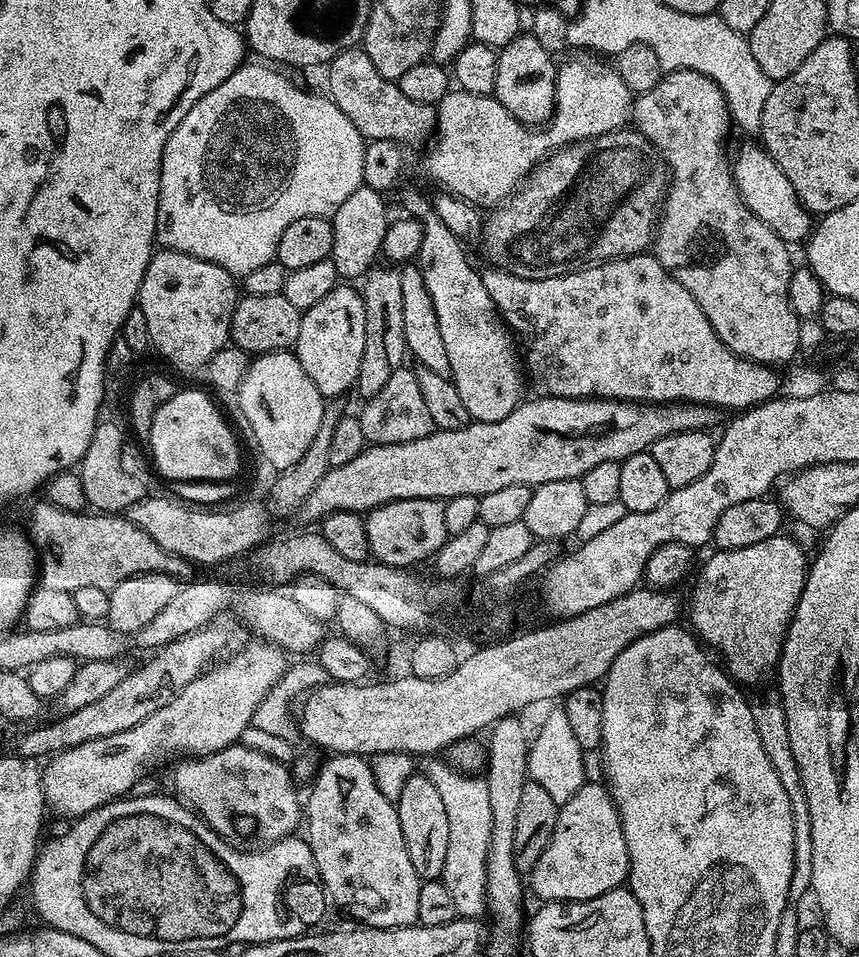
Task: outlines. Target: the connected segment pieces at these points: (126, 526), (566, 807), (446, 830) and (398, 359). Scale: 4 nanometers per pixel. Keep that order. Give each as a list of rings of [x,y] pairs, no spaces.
[[[47,502],[36,504],[28,516],[27,535],[38,557],[38,580],[50,590],[75,592],[82,586],[110,590],[131,576],[165,572],[183,578],[190,571],[187,560],[170,554],[138,526],[120,514],[67,512]]]
[[[585,782],[565,804],[559,805],[552,837],[530,871],[530,892],[540,902],[571,902],[598,898],[628,879],[628,847],[622,834],[620,811],[603,783]]]
[[[413,774],[406,782],[396,802],[398,822],[402,822],[402,838],[406,838],[406,850],[410,853],[410,863],[420,876],[421,881],[439,880],[442,874],[442,866],[446,866],[446,846],[450,843],[450,822],[446,819],[446,810],[434,782],[422,774]]]
[[[384,266],[388,268],[373,267],[367,276],[363,277],[362,295],[366,306],[366,346],[362,350],[362,366],[360,367],[360,377],[356,379],[355,391],[361,392],[361,397],[367,398],[378,394],[382,386],[394,374],[394,370],[405,367],[406,364],[406,322],[402,319],[402,282],[400,281],[400,268],[396,266]]]

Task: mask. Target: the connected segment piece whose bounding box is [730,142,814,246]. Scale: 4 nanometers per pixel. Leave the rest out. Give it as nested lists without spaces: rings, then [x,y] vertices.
[[[756,142],[744,143],[748,144],[742,145],[737,152],[734,152],[730,160],[732,177],[740,197],[746,202],[748,209],[758,218],[762,218],[762,222],[766,222],[766,226],[770,226],[770,230],[774,230],[774,234],[778,234],[778,238],[782,238],[785,244],[803,245],[812,234],[813,213],[805,208],[794,186],[790,186],[790,178],[782,174],[782,170],[773,162],[766,149]]]

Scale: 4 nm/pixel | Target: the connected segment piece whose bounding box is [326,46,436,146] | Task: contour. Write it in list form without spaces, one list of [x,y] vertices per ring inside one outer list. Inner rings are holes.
[[[363,47],[347,48],[337,54],[328,65],[327,95],[336,103],[338,110],[358,126],[365,141],[392,140],[401,146],[427,145],[436,131],[436,109],[431,104],[414,102],[402,94],[399,83],[382,78],[374,70],[374,62],[364,53]]]

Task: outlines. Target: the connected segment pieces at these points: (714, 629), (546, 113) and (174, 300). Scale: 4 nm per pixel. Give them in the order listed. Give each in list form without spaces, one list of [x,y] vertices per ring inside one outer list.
[[[785,534],[742,549],[713,553],[701,566],[700,577],[692,588],[688,616],[692,619],[695,635],[709,649],[717,648],[724,655],[728,675],[747,686],[779,665],[784,635],[792,624],[792,616],[805,588],[810,556],[804,553],[798,541]]]
[[[521,34],[510,41],[504,48],[497,51],[498,78],[494,81],[494,95],[514,118],[523,124],[537,126],[547,125],[552,118],[552,111],[556,108],[556,70],[558,67],[553,53],[538,42],[538,38],[531,34]]]
[[[156,250],[153,251],[146,266],[146,274],[142,278],[138,306],[142,314],[146,314],[146,326],[150,329],[152,348],[160,351],[174,367],[188,372],[191,368],[203,369],[208,359],[229,343],[237,299],[237,281],[226,270],[222,270],[222,266],[206,262],[202,258],[194,258],[190,254]]]

